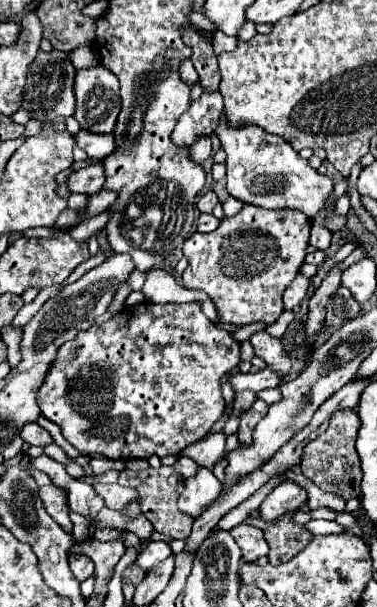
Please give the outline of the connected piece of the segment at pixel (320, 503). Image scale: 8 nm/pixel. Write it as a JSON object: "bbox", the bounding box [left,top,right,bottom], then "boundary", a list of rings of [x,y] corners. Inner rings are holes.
{"bbox":[282,471,346,512],"boundary":[[[289,471],[287,475],[283,476],[282,482],[288,479],[295,480],[295,482],[301,484],[307,490],[307,506],[310,510],[329,507],[336,512],[346,512],[345,500],[339,498],[336,494],[323,492],[311,480],[305,478],[303,474]]]}

